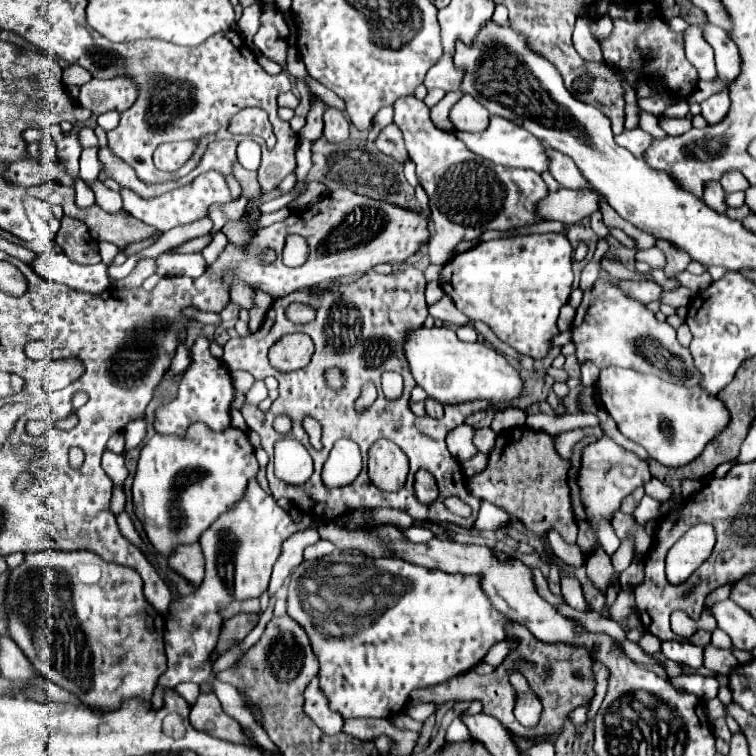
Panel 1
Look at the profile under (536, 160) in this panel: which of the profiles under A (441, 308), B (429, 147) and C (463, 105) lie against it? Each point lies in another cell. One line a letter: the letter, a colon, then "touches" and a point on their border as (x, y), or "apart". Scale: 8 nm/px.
A: apart
B: touches (493, 161)
C: touches (477, 132)

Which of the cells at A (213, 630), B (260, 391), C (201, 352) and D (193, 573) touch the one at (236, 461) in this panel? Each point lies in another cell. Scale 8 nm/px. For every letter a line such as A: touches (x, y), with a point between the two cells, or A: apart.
A: touches (226, 512)
B: apart
C: touches (189, 427)
D: touches (179, 545)

